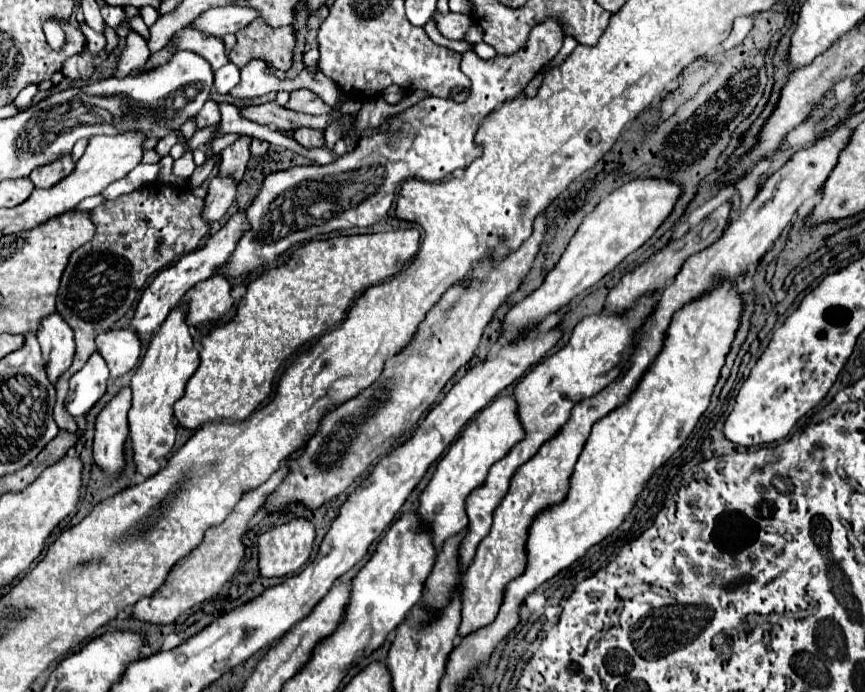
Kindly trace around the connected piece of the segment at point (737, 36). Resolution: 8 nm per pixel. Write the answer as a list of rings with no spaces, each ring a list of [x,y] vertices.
[[[742,16],[742,18],[734,20],[732,32],[730,32],[730,36],[722,42],[722,46],[724,46],[726,50],[730,50],[730,48],[734,48],[736,44],[740,44],[740,42],[748,36],[748,32],[750,32],[750,28],[752,28],[752,22],[754,22],[754,16]]]

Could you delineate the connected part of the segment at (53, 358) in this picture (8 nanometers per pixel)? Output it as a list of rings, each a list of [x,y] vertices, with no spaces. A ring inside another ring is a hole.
[[[52,314],[42,320],[38,330],[38,342],[42,346],[42,356],[46,362],[48,380],[52,384],[70,368],[74,356],[74,334],[72,328],[62,320],[62,316]]]

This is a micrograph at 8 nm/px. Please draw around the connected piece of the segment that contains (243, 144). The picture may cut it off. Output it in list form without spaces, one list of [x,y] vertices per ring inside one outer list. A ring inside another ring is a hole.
[[[242,134],[242,136],[238,136],[238,140],[234,144],[230,144],[228,148],[222,150],[222,162],[218,166],[222,174],[234,174],[240,182],[244,168],[250,160],[250,150],[248,150],[250,142],[252,142],[252,138]]]

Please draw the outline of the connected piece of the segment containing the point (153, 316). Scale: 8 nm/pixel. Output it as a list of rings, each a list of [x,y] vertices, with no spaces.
[[[238,212],[238,214],[234,214],[202,248],[198,248],[198,250],[194,250],[194,252],[188,252],[188,254],[182,256],[176,264],[172,264],[170,268],[164,268],[164,270],[150,282],[150,286],[144,290],[144,294],[142,294],[142,298],[140,298],[138,306],[136,306],[136,314],[134,314],[134,318],[132,318],[132,330],[134,330],[138,336],[150,336],[150,334],[154,334],[154,332],[160,328],[160,324],[166,320],[168,312],[180,302],[180,298],[182,298],[192,286],[196,286],[200,280],[210,278],[210,276],[214,274],[214,270],[216,270],[218,266],[222,266],[222,264],[230,258],[230,254],[232,254],[232,250],[234,250],[238,238],[242,236],[242,232],[244,232],[246,228],[248,228],[248,226],[246,226],[246,216],[242,216],[242,212]]]

